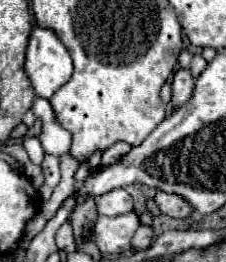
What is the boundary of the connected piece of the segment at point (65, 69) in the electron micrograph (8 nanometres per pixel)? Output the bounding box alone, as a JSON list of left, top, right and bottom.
[25,26,73,98]

